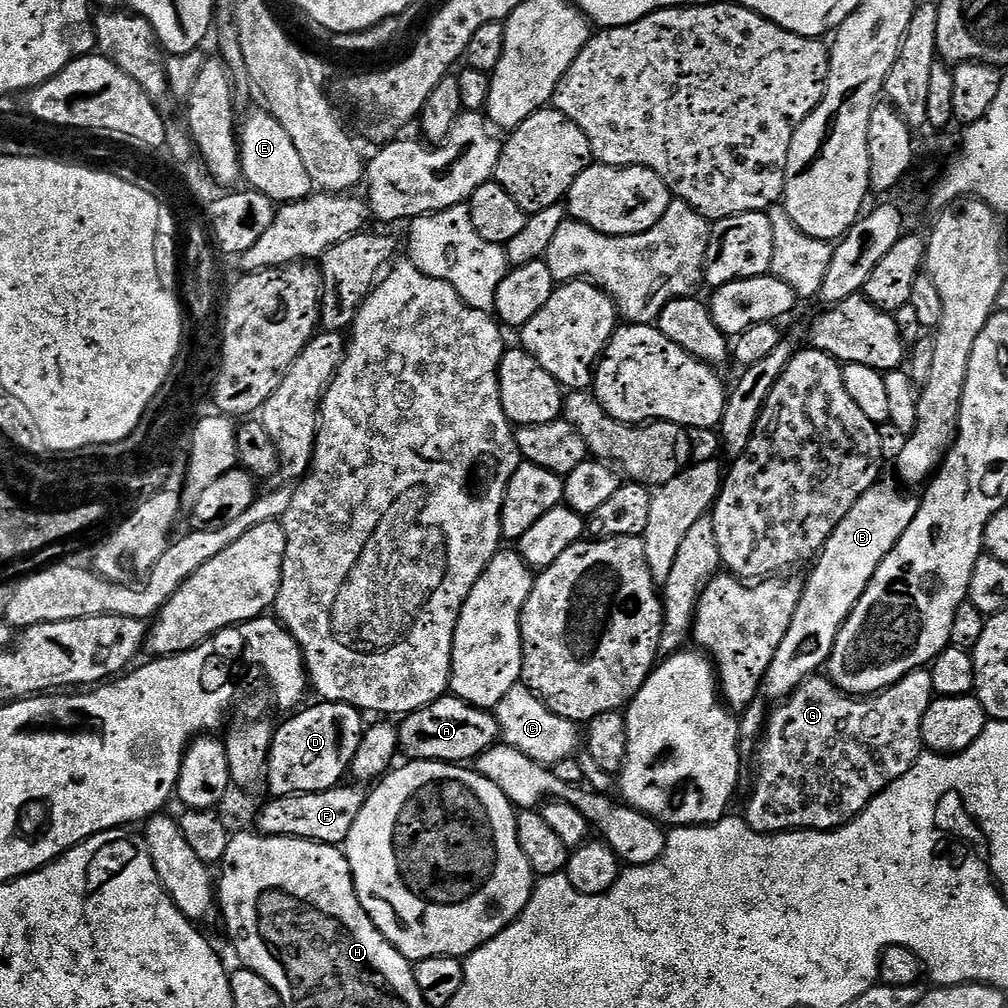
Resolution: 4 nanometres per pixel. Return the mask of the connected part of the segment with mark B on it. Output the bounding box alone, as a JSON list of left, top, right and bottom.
[763,483,920,701]

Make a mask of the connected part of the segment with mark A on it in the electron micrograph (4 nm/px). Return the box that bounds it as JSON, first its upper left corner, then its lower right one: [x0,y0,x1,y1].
[399,694,501,764]

